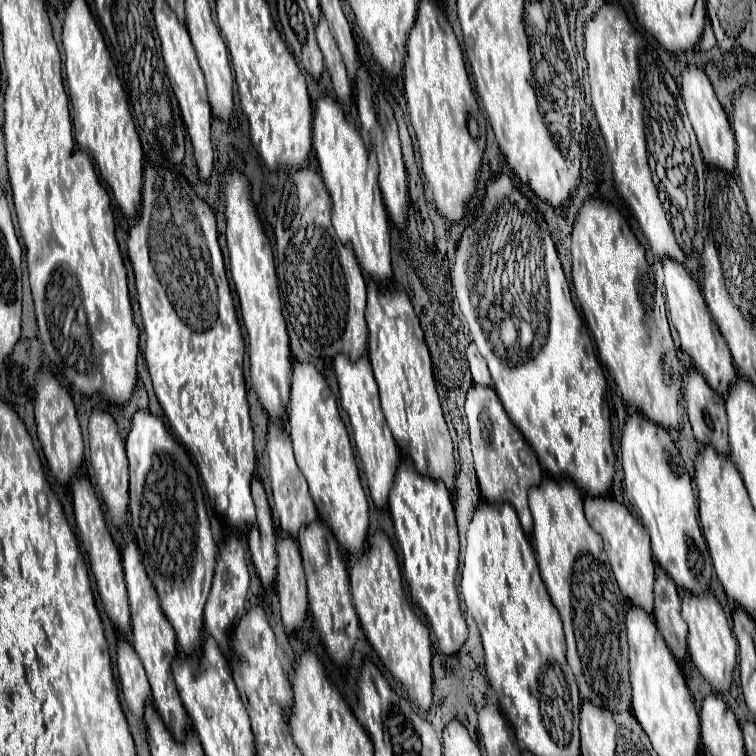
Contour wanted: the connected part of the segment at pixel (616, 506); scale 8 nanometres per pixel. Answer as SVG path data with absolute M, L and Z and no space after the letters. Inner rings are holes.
M585 497L585 517L589 525L603 537L605 553L609 557L613 575L621 593L637 607L653 613L653 555L649 547L649 535L641 523L629 513L629 509L609 497Z

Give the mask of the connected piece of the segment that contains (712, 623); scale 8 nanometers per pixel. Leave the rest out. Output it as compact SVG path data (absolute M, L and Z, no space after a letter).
M681 591L681 615L685 623L689 625L687 635L687 647L693 665L701 673L701 677L711 685L713 691L725 693L731 689L731 675L737 663L737 639L733 637L733 631L727 623L727 617L715 599L713 593L693 595L689 591Z

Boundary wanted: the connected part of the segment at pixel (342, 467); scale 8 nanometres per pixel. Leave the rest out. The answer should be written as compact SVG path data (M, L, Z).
M295 363L289 401L289 437L295 461L307 479L311 499L337 543L349 553L359 555L369 527L369 503L359 481L359 469L351 449L347 429L341 421L335 395L323 375L311 363Z

